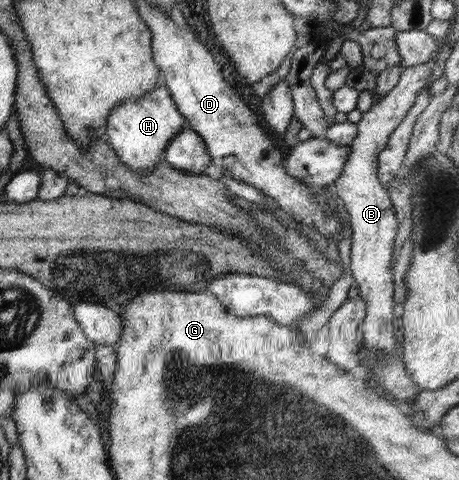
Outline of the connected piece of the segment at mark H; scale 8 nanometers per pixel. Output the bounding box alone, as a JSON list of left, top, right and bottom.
[106,84,187,174]

